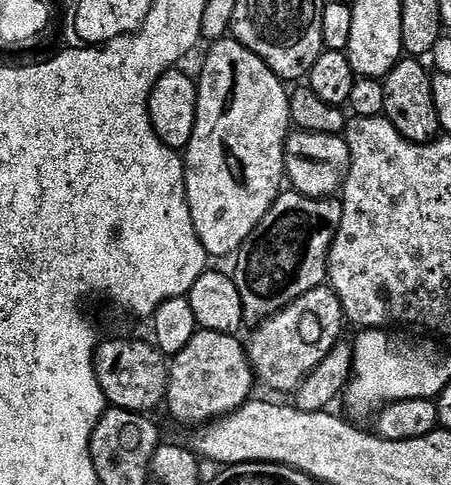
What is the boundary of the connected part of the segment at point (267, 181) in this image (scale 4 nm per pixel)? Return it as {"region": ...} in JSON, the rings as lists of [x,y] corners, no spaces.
{"region":[[[234,38],[211,45],[196,89],[196,125],[183,153],[194,230],[209,257],[240,251],[286,184],[284,143],[294,123],[285,81]]]}

